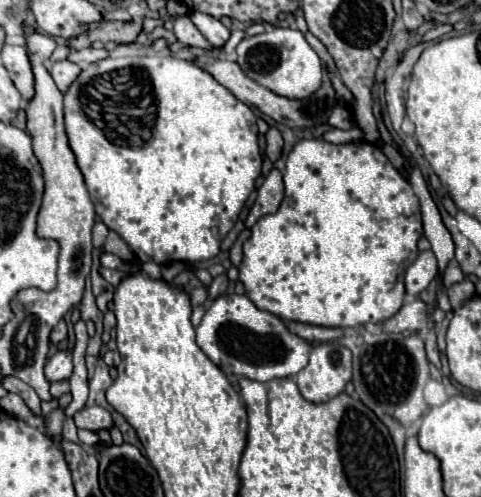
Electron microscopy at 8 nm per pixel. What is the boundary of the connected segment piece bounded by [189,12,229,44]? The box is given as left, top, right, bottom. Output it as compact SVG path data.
M191 12L189 18L211 44L225 44L225 40L229 38L229 30L217 18L203 12Z

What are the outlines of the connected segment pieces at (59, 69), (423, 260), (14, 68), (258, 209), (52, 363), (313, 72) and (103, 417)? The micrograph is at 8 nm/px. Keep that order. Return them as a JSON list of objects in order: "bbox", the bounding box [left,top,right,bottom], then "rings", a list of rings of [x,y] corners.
[{"bbox":[51,60,81,94],"rings":[[[59,60],[59,62],[55,62],[53,68],[51,68],[51,76],[53,76],[57,88],[59,88],[63,94],[69,90],[69,86],[71,86],[73,80],[79,76],[79,72],[81,72],[81,68],[79,68],[77,64],[69,62],[69,60]]]},{"bbox":[405,250,437,296],"rings":[[[431,250],[419,252],[417,260],[407,268],[405,276],[405,292],[411,296],[417,296],[427,288],[427,284],[435,278],[437,274],[437,260]]]},{"bbox":[1,44,35,102],"rings":[[[5,44],[1,58],[3,58],[3,64],[5,64],[13,84],[21,92],[23,100],[29,102],[35,94],[35,78],[33,78],[33,68],[31,68],[31,60],[29,60],[27,50],[23,46]]]},{"bbox":[245,168,283,228],"rings":[[[273,168],[267,174],[261,188],[257,190],[257,200],[255,200],[253,208],[251,208],[249,218],[247,218],[245,224],[251,228],[261,216],[265,216],[269,212],[275,212],[279,208],[281,200],[283,200],[283,176],[281,176],[281,172],[277,168]]]},{"bbox":[45,350,73,382],"rings":[[[59,350],[55,352],[47,364],[45,364],[45,376],[49,382],[57,380],[67,380],[73,372],[73,362],[71,362],[71,350]]]},{"bbox":[237,28,323,98],"rings":[[[271,28],[257,36],[247,36],[237,46],[237,64],[257,84],[269,88],[271,92],[285,98],[307,98],[319,86],[323,78],[323,64],[315,50],[307,44],[299,30],[291,28]]]},{"bbox":[73,406,113,430],"rings":[[[85,406],[81,412],[73,416],[77,428],[87,428],[87,430],[99,430],[99,428],[111,428],[113,420],[111,414],[101,408],[101,406]]]}]

